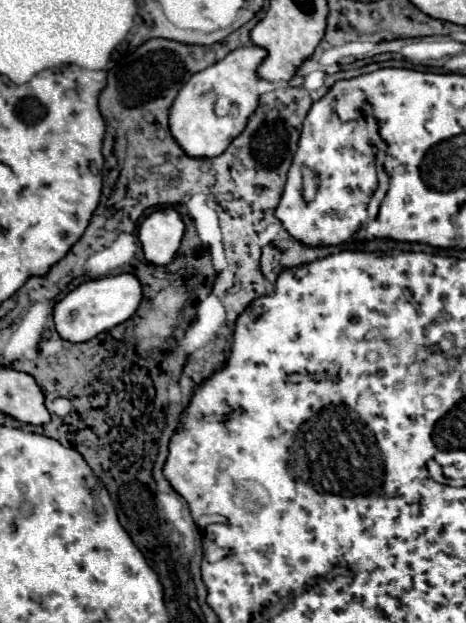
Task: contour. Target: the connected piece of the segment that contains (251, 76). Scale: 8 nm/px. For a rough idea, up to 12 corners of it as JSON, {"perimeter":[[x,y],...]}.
{"perimeter":[[260,46],[196,72],[170,106],[192,158],[220,156],[258,106]]}

